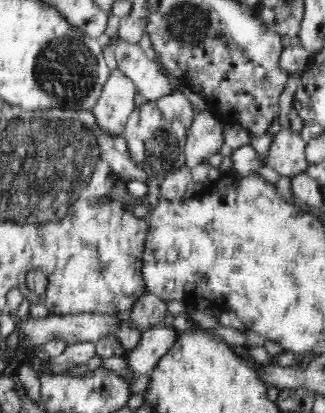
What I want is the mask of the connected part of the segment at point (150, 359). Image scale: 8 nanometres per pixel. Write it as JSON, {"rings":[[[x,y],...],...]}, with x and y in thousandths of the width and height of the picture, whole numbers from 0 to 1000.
{"rings":[[[495,780],[489,789],[443,799],[428,814],[428,828],[409,847],[391,857],[391,881],[403,906],[434,910],[434,906],[462,906],[477,881],[520,843],[526,843],[548,801]]]}

